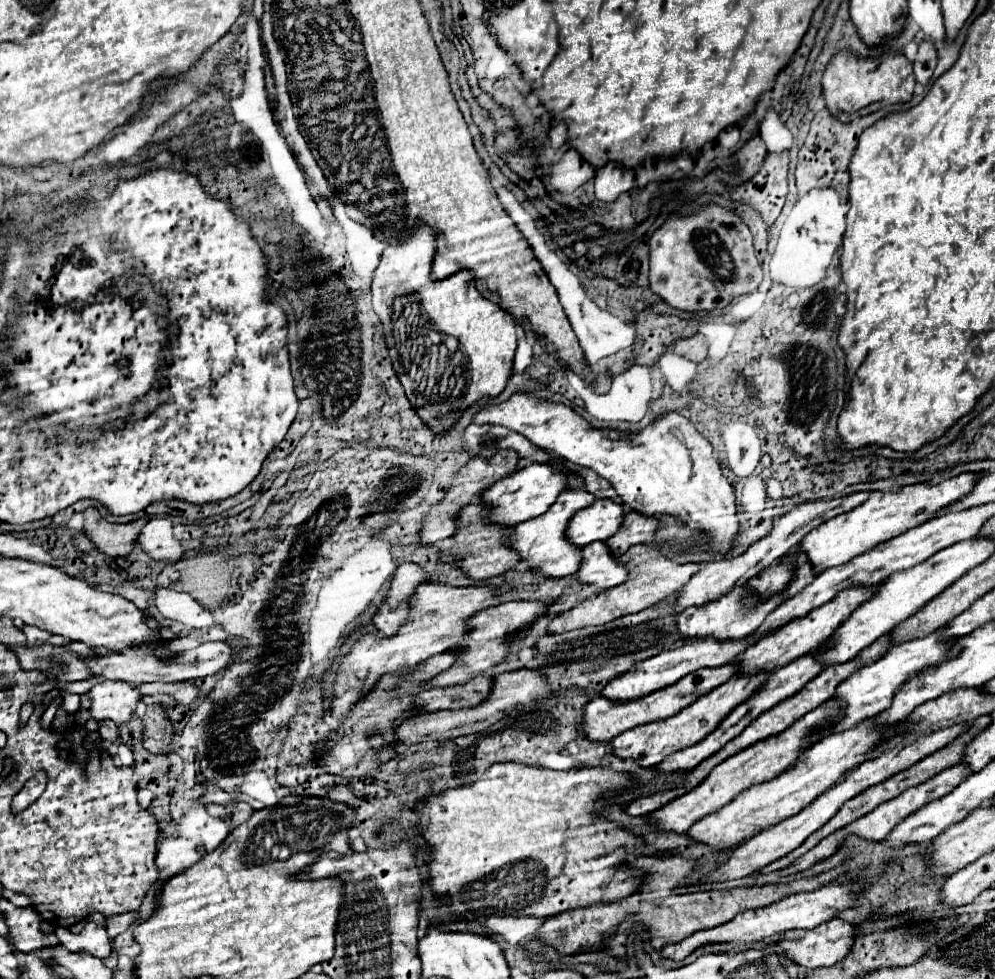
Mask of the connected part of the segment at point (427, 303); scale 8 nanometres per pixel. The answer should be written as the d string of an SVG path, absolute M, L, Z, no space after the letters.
M421 221L415 223L413 231L403 243L389 245L381 255L379 267L375 269L373 301L375 301L375 311L383 323L385 341L393 359L395 373L401 385L405 387L411 405L417 409L419 417L435 433L441 433L459 417L459 411L469 407L475 399L479 399L481 395L495 397L497 393L503 391L513 369L513 355L517 349L517 323L513 321L513 315L509 311L485 299L475 289L475 279L471 269L465 271L461 269L439 281L431 279L435 247L437 247L437 239L433 231Z

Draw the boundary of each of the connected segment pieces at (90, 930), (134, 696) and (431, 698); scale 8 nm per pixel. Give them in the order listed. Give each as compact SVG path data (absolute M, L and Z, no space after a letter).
M87 923L81 933L71 933L69 929L55 929L55 935L69 951L85 949L101 959L107 959L113 951L107 929L97 923Z
M101 681L87 695L91 699L91 723L111 719L117 727L131 719L143 699L141 687L131 687L125 681Z
M477 677L471 679L463 685L453 685L453 687L435 687L435 689L425 689L421 691L413 707L423 709L423 711L439 711L439 709L469 709L481 705L493 689L493 677Z

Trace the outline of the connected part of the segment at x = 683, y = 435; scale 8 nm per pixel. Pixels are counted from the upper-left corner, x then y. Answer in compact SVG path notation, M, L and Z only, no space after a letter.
M515 391L507 401L485 405L473 415L475 425L503 425L525 435L539 449L549 449L559 457L593 469L605 477L617 495L637 513L677 515L691 529L711 531L715 549L729 551L737 535L735 493L713 457L711 443L677 411L657 415L643 431L623 433L617 429L593 429L569 405L539 399L535 393Z

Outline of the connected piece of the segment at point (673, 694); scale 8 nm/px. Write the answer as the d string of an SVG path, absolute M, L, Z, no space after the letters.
M727 663L721 667L709 667L709 669L697 669L689 675L685 675L683 679L679 679L677 683L663 687L659 691L653 691L645 697L639 699L629 699L629 701L611 701L607 697L597 697L591 699L585 707L585 717L583 717L583 727L581 733L591 739L591 741L611 741L613 737L617 737L623 731L629 731L637 725L645 725L645 723L653 723L653 721L661 721L661 719L669 719L673 715L677 715L681 709L689 707L691 703L695 703L699 697L707 695L711 689L715 689L717 685L729 681L729 677L737 675L739 665L737 663Z

